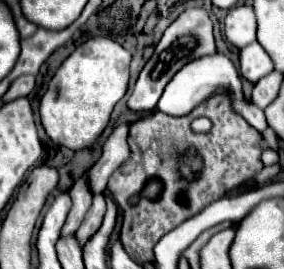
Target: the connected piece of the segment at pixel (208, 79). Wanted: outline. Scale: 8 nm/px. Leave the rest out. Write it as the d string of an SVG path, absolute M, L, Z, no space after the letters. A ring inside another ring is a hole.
M221 53L207 55L207 57L201 57L201 59L195 59L195 61L187 63L165 87L165 91L163 91L163 95L157 103L157 111L167 113L167 115L187 115L189 111L193 111L193 107L197 107L205 99L209 99L209 95L217 95L217 91L225 91L225 95L229 95L229 99L233 99L233 111L237 111L251 127L255 127L257 131L263 131L267 127L263 111L259 107L255 107L251 103L251 99L247 99L243 95L243 83L241 83L239 71Z

